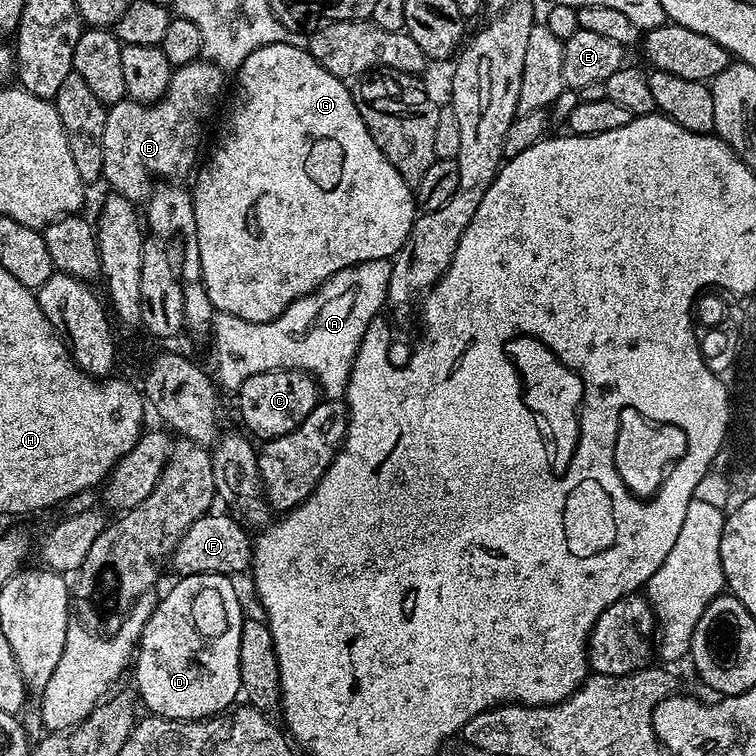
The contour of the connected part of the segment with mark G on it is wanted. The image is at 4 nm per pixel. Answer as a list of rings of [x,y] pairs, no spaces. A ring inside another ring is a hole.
[[[264,44],[238,69],[240,76],[240,93],[236,96],[236,105],[228,116],[228,125],[212,152],[208,161],[195,173],[196,188],[191,189],[196,215],[196,237],[198,238],[198,254],[202,262],[202,274],[206,294],[210,298],[216,312],[234,314],[246,322],[270,322],[284,313],[298,298],[321,288],[338,270],[352,268],[362,262],[386,260],[395,257],[416,221],[418,207],[413,189],[394,170],[394,166],[378,150],[370,130],[366,130],[366,122],[362,122],[362,114],[358,114],[356,98],[351,87],[328,68],[323,68],[314,59],[307,48],[290,46],[289,44]]]

